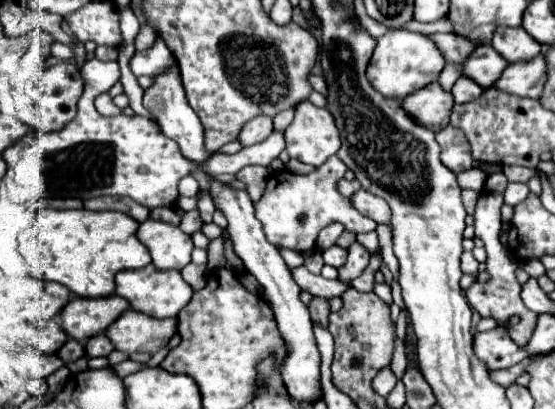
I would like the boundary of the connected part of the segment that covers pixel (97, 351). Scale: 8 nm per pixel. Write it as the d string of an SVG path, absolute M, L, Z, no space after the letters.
M94 335L84 345L86 357L106 357L110 351L114 351L114 345L106 335Z

